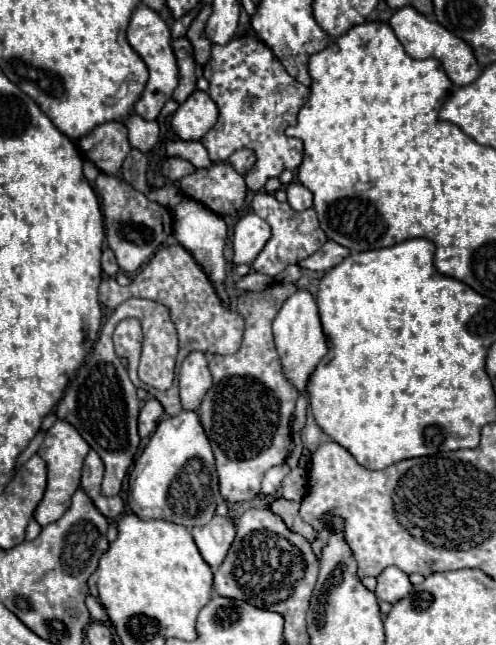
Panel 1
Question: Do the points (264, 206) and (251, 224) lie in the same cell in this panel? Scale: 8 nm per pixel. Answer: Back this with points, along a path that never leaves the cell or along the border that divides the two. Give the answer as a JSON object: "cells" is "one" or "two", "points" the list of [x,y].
{"cells":"two","points":[[250,210],[264,219],[272,230],[270,240],[251,265]]}

